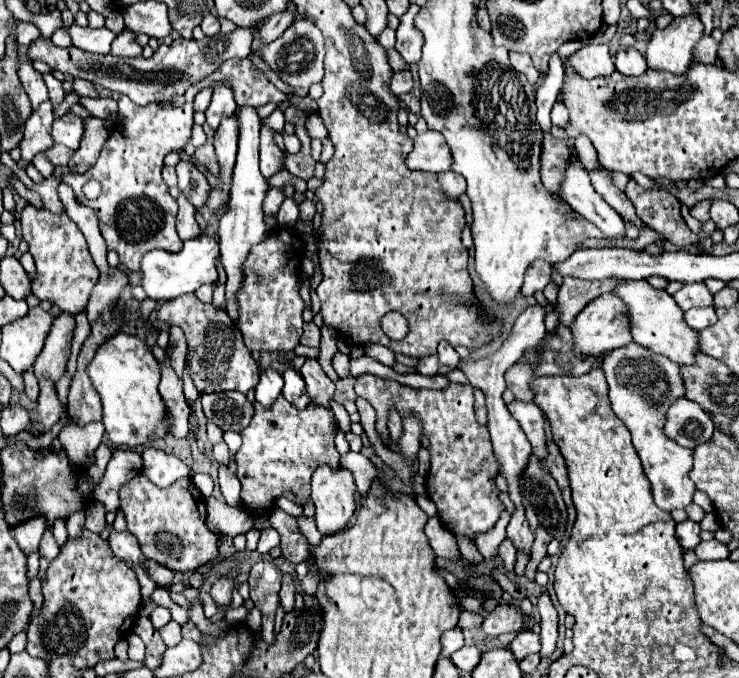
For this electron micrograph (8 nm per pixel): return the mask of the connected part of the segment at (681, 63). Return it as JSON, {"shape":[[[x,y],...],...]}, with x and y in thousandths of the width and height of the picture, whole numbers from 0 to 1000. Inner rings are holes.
{"shape":[[[942,21],[915,24],[899,44],[885,44],[877,62],[877,100],[923,112],[934,91],[936,74],[950,53],[950,32]]]}

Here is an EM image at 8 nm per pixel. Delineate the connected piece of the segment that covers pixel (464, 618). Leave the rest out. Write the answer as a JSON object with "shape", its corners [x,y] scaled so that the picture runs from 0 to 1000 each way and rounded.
{"shape":[[[627,901],[622,906],[620,914],[620,923],[625,928],[635,928],[639,925],[650,923],[654,917],[652,909],[650,906],[641,906],[635,901]]]}

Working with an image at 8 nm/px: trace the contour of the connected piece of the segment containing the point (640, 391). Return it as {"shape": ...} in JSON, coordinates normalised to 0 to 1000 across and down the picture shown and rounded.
{"shape":[[[853,504],[850,510],[823,519],[815,543],[825,566],[828,605],[855,640],[855,655],[882,714],[888,746],[904,755],[912,749],[928,749],[942,726],[942,717],[931,702],[936,690],[936,664],[915,655],[912,649],[901,646],[901,640],[896,640],[896,631],[901,625],[901,602],[907,602],[912,590],[923,587],[928,575],[923,566],[920,540],[907,534],[901,525],[885,522],[877,513]]]}

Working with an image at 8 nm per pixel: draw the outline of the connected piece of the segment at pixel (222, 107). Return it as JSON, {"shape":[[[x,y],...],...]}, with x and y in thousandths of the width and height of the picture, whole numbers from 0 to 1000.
{"shape":[[[295,124],[290,127],[290,136],[287,136],[287,147],[284,147],[284,156],[279,159],[279,180],[292,192],[300,171],[303,168],[314,168],[319,165],[322,156],[317,150],[317,139],[309,127],[303,124]]]}

